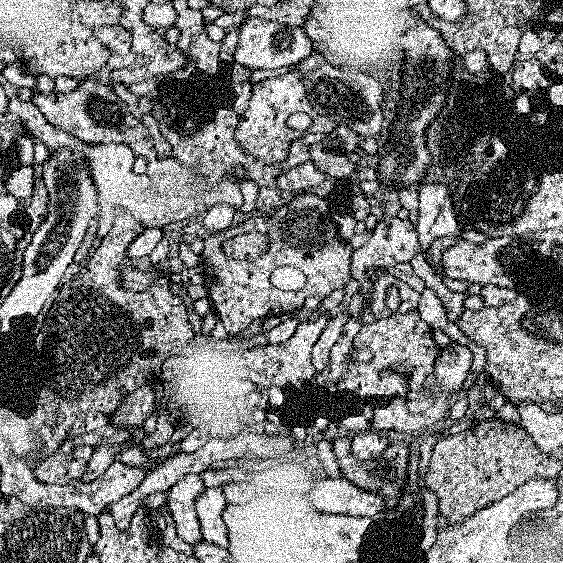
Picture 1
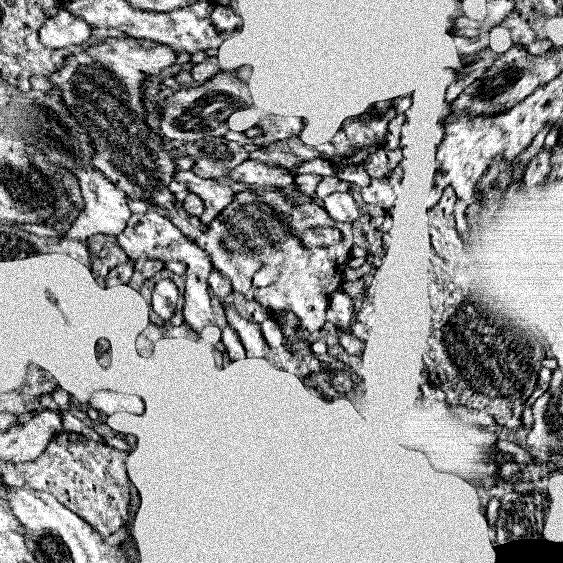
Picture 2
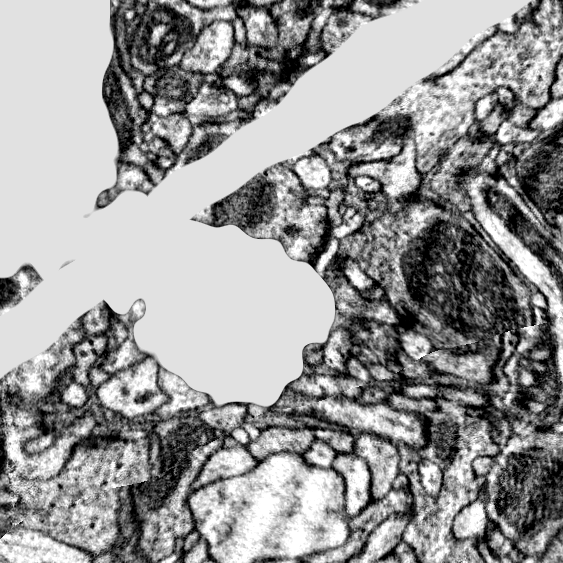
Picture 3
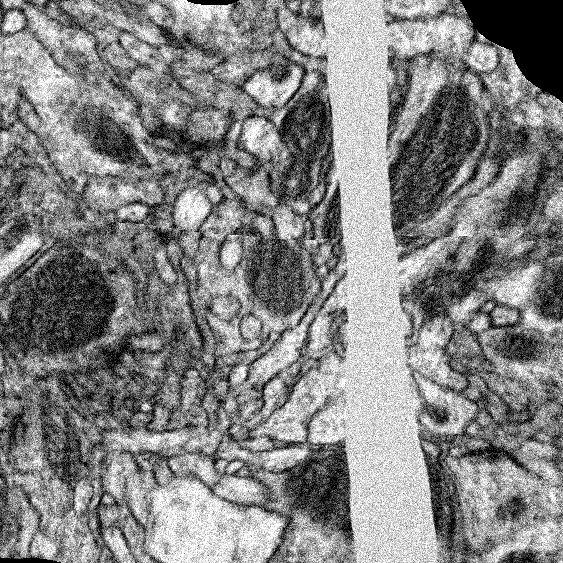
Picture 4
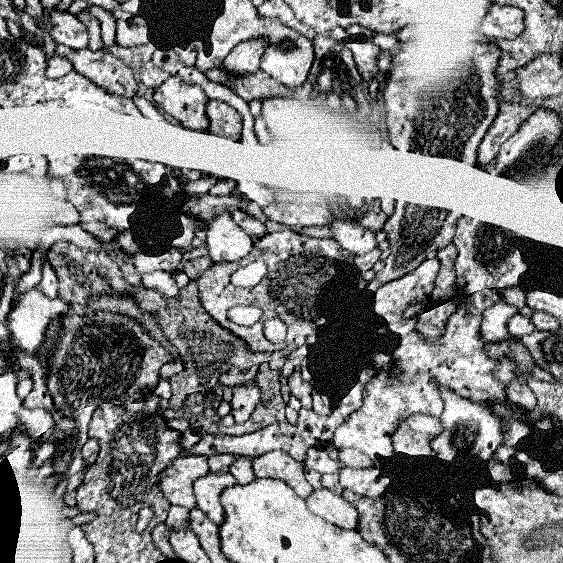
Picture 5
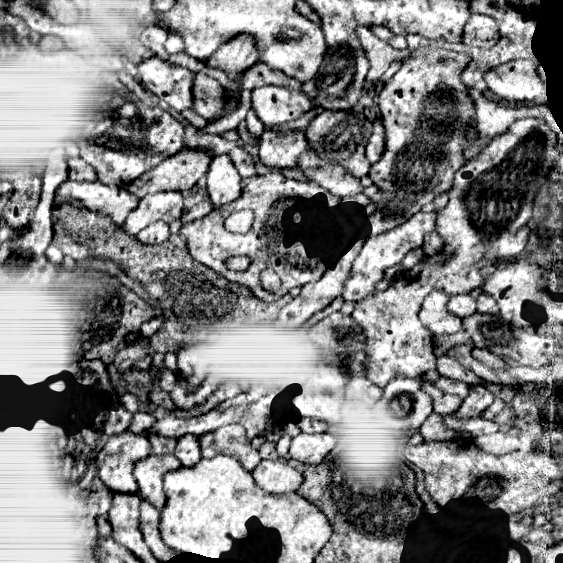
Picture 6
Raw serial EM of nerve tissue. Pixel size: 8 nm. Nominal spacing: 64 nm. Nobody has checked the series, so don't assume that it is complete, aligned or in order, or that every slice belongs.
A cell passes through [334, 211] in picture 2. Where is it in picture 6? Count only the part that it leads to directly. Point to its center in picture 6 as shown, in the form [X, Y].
[224, 182]

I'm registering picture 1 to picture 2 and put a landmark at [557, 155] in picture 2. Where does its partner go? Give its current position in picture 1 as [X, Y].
[12, 177]

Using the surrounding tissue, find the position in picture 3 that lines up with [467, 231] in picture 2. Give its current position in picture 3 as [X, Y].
[431, 170]

